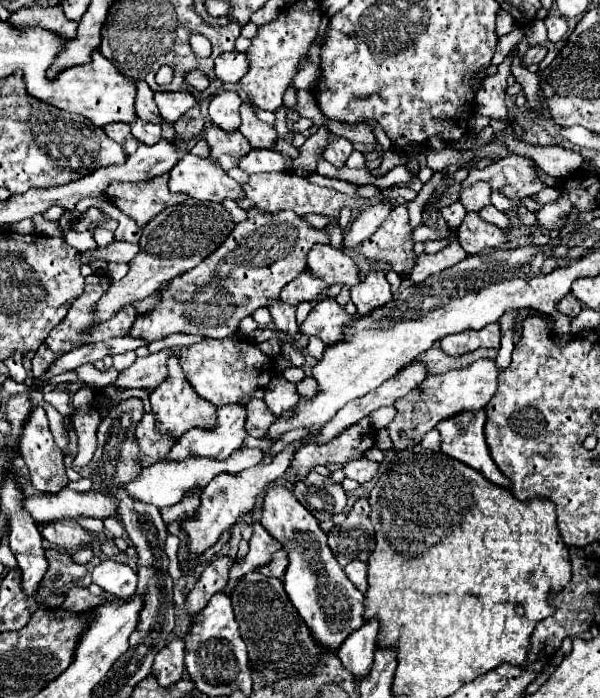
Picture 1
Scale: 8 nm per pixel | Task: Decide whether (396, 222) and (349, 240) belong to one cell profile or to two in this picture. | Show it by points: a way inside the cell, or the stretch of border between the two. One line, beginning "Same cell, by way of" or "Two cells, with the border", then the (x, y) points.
Two cells, with the border (355, 250), (378, 230), (382, 222), (390, 215), (394, 204)

